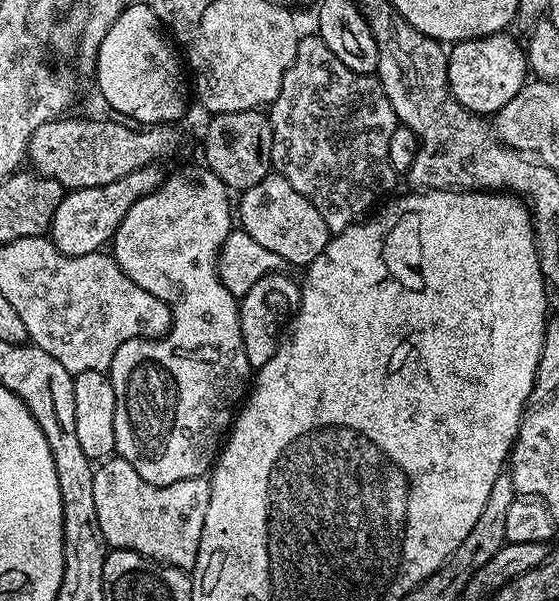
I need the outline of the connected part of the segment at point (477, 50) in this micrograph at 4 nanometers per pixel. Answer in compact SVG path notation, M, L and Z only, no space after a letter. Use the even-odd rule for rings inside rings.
M508 34L487 35L481 39L467 39L461 43L451 44L448 51L448 88L458 101L458 105L471 111L473 115L495 116L496 111L502 109L502 105L506 105L506 101L510 101L510 97L514 97L524 88L524 84L529 78L528 56L525 48L522 46L521 40L519 43L514 36Z

